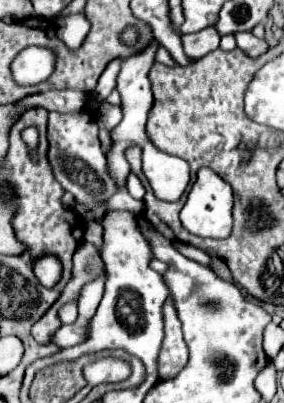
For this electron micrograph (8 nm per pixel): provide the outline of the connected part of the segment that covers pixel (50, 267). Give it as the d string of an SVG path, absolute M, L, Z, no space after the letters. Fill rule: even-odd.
M46 255L46 257L40 257L34 261L34 273L36 273L38 281L46 287L52 287L60 279L60 269L62 269L62 265L52 255Z

